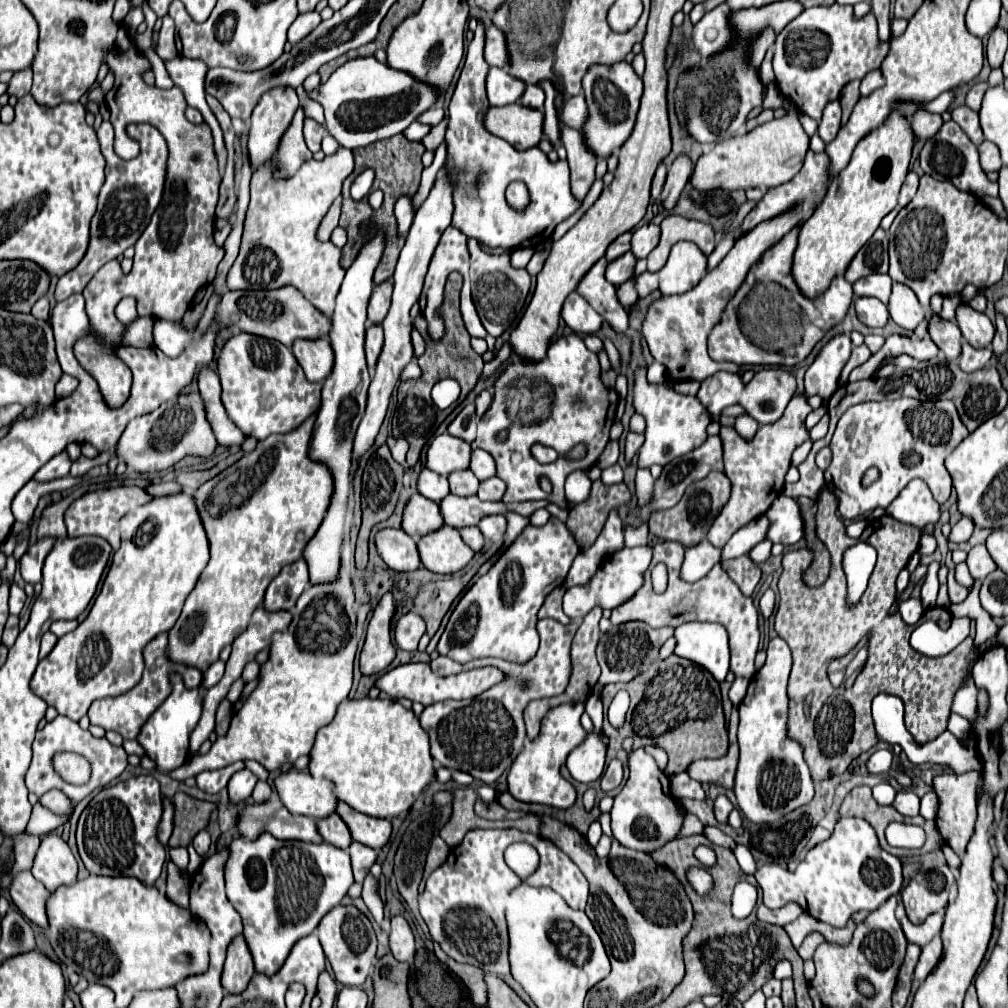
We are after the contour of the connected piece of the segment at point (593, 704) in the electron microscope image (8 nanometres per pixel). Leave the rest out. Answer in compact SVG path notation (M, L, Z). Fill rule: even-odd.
M591 696L585 704L585 712L591 716L593 724L595 724L595 730L599 732L601 730L601 722L603 722L603 704L601 704L601 698L599 696Z

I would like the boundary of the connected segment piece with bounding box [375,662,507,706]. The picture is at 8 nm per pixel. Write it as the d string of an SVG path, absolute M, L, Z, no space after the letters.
M401 664L389 672L385 672L381 678L375 680L375 686L389 694L391 698L409 698L413 702L421 702L425 706L431 706L435 702L441 702L441 700L465 700L465 698L475 698L479 696L481 692L489 690L491 686L503 682L507 678L505 672L501 672L499 668L495 666L485 666L485 668L475 668L475 670L469 670L469 672L461 672L457 676L447 676L447 678L441 678L437 676L429 664Z

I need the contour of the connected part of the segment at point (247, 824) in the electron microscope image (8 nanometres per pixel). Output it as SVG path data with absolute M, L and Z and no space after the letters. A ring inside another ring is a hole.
M277 794L263 804L245 804L241 818L237 822L243 838L251 840L263 832L271 832L279 840L301 840L323 844L323 836L319 834L315 818L295 816L291 814L279 800Z

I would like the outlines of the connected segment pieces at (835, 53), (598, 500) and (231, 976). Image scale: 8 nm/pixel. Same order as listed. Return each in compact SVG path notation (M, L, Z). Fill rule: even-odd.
M841 4L807 8L775 40L777 88L803 114L821 120L823 108L839 98L841 88L851 80L861 80L869 70L881 68L887 54L889 42L879 40L873 14L855 18L853 6Z
M595 480L591 498L583 504L577 504L573 510L569 510L569 518L565 522L577 546L581 550L589 548L601 534L609 512L621 506L625 508L631 506L631 500L633 494L625 482L603 484L601 480Z
M237 936L227 948L227 960L225 960L225 968L221 974L221 986L225 994L245 992L253 974L255 974L255 968L251 964L249 948L243 936Z

